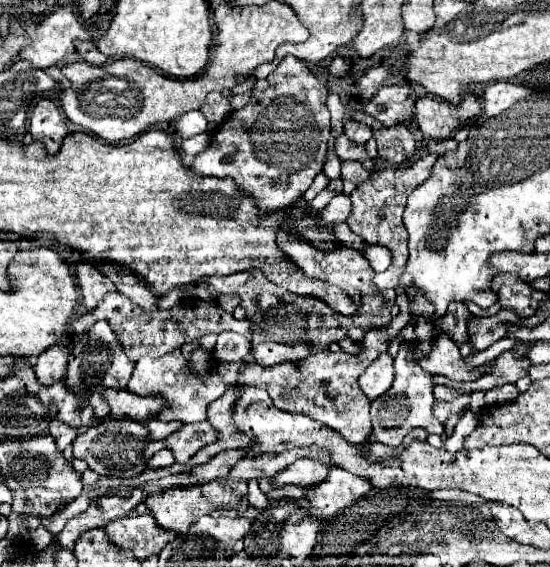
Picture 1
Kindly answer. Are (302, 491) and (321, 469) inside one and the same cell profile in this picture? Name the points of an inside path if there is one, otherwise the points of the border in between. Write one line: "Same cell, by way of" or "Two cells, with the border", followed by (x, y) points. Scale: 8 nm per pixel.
Two cells, with the border (267, 495), (269, 493), (273, 493), (274, 490), (282, 489), (284, 488), (284, 486), (289, 485), (315, 487)

